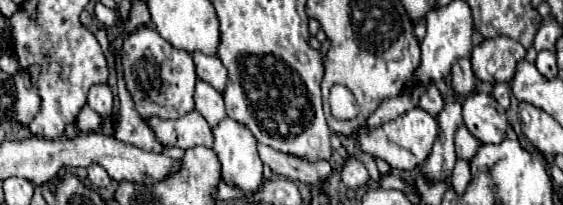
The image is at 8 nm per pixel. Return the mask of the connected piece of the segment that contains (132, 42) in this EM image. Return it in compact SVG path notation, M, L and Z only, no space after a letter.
M142 25L130 33L120 49L126 89L132 95L134 107L144 121L152 117L176 119L194 109L196 69L188 51L172 47L152 25Z

